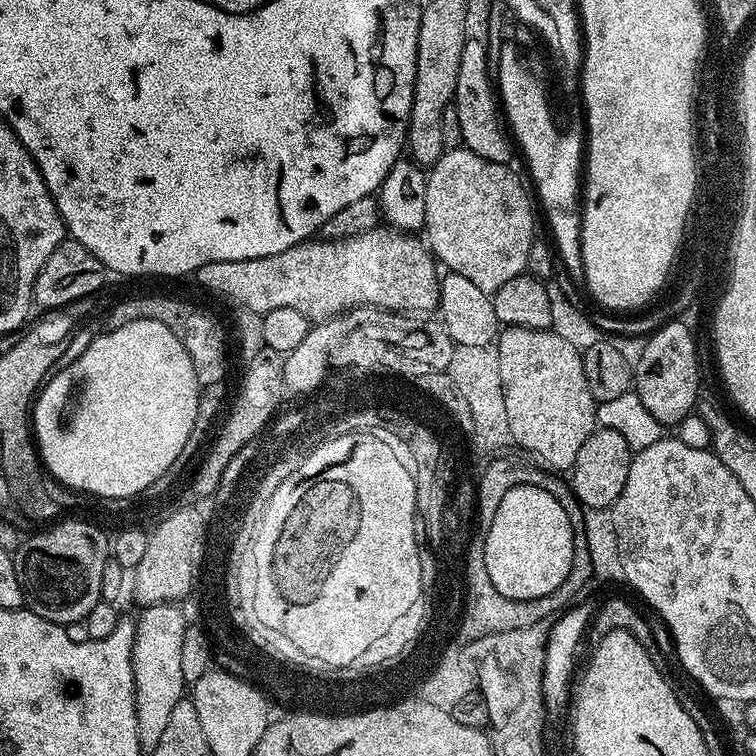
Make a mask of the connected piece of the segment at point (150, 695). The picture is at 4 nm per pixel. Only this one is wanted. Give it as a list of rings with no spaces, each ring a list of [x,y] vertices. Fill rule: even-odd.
[[[175,603],[149,604],[143,611],[140,620],[135,621],[132,669],[136,687],[136,729],[141,749],[151,754],[158,746],[158,738],[162,738],[166,730],[166,722],[174,706],[178,706],[178,702],[186,696],[182,678],[182,638],[186,616]]]

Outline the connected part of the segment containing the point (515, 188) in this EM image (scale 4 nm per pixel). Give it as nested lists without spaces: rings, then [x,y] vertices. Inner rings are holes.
[[[461,146],[445,150],[427,173],[426,218],[422,232],[432,255],[443,267],[445,264],[448,272],[462,274],[462,278],[474,282],[478,290],[489,294],[506,286],[510,278],[525,275],[530,246],[538,236],[536,216],[532,213],[533,197],[530,192],[528,197],[523,182],[510,169],[508,164],[490,162]]]

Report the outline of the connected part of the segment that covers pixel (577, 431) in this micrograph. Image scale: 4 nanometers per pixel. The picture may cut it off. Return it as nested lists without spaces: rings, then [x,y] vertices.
[[[509,327],[499,333],[494,347],[513,441],[533,452],[545,469],[567,473],[576,467],[582,442],[598,427],[597,403],[586,386],[581,349],[547,328]]]

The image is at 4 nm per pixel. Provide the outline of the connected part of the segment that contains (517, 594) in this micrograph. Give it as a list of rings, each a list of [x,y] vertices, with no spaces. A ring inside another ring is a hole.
[[[515,484],[510,490],[506,490],[506,498],[502,498],[502,502],[498,502],[498,510],[487,528],[488,532],[485,531],[482,536],[485,540],[485,558],[482,566],[489,572],[490,584],[494,586],[494,590],[498,590],[498,594],[506,594],[506,598],[511,600],[541,600],[546,594],[558,590],[558,586],[562,586],[562,582],[566,582],[566,578],[572,569],[574,538],[570,530],[570,518],[566,518],[566,510],[562,510],[562,506],[558,506],[558,498],[546,494],[546,490],[542,490],[538,486]]]

